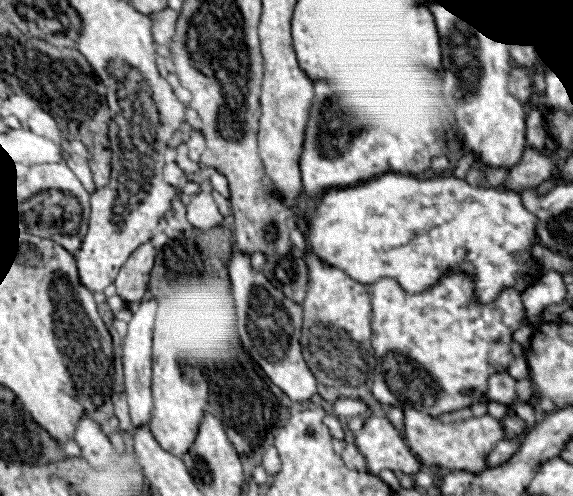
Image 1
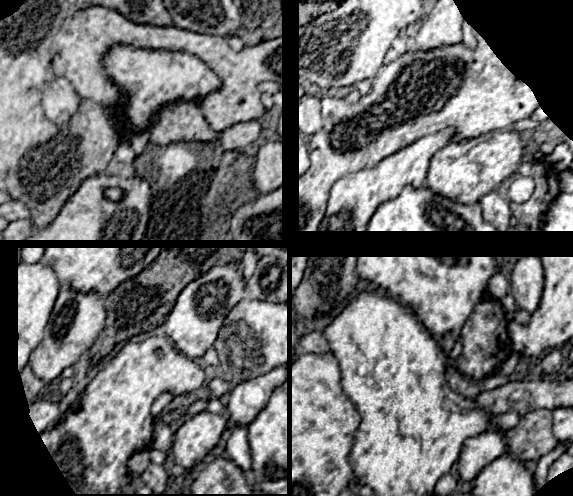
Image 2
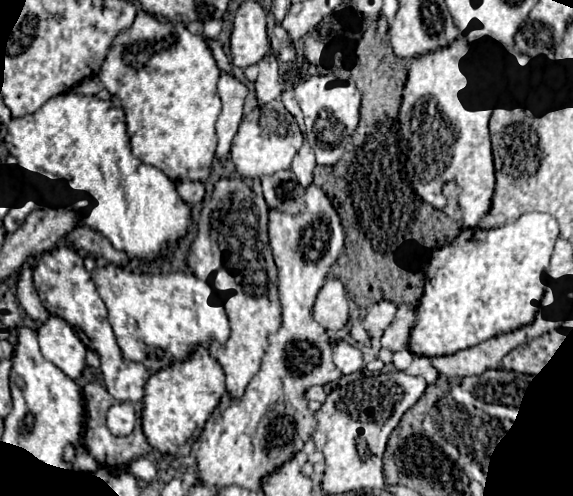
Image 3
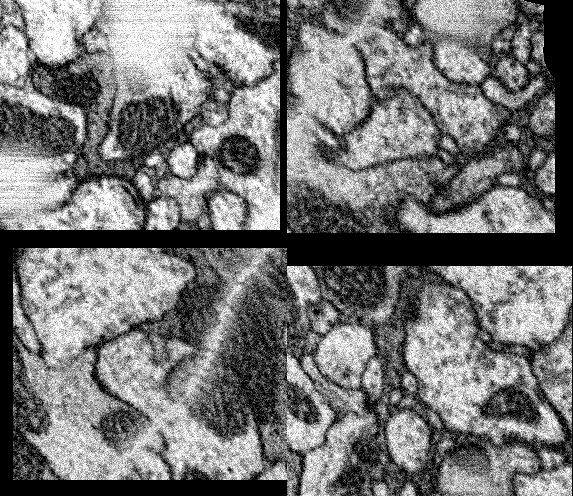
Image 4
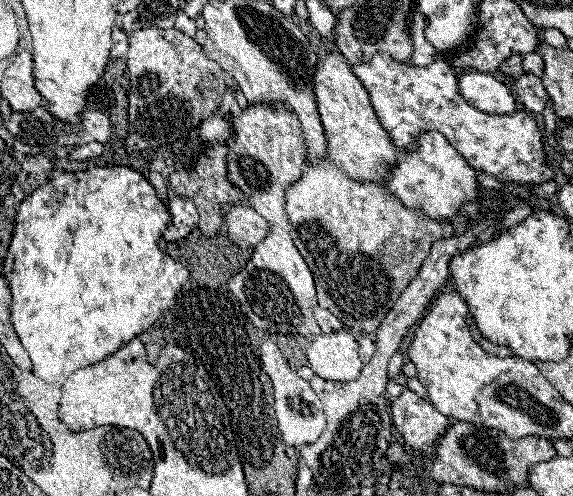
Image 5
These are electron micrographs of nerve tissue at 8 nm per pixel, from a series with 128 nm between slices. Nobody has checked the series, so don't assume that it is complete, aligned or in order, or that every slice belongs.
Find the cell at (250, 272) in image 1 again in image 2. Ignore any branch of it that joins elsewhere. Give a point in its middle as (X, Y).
(201, 309)

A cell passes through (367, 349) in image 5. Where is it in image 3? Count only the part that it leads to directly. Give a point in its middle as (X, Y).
(267, 87)

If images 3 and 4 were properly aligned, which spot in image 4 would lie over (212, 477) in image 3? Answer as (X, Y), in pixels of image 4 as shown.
(272, 3)

